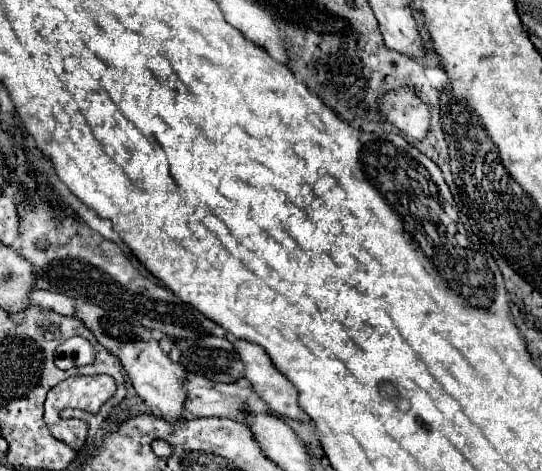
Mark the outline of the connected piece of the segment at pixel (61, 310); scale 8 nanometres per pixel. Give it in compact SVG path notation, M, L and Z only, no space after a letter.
M36 288L28 294L28 298L30 298L30 304L42 306L42 308L52 310L52 312L58 312L62 316L74 316L74 300L64 296L64 294Z

